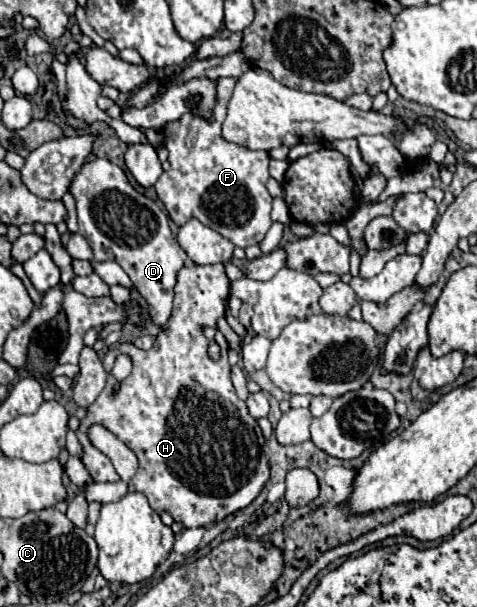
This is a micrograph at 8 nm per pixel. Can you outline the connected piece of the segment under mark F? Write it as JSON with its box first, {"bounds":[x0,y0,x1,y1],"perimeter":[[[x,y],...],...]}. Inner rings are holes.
{"bounds":[157,77,273,245],"perimeter":[[[221,77],[215,85],[217,99],[211,119],[185,113],[181,119],[167,123],[161,129],[171,169],[157,179],[157,197],[177,225],[197,217],[207,227],[225,235],[233,245],[257,245],[273,223],[269,217],[271,195],[265,189],[269,179],[269,155],[267,151],[251,151],[223,139],[221,123],[227,115],[227,99],[231,99],[235,79]]]}

